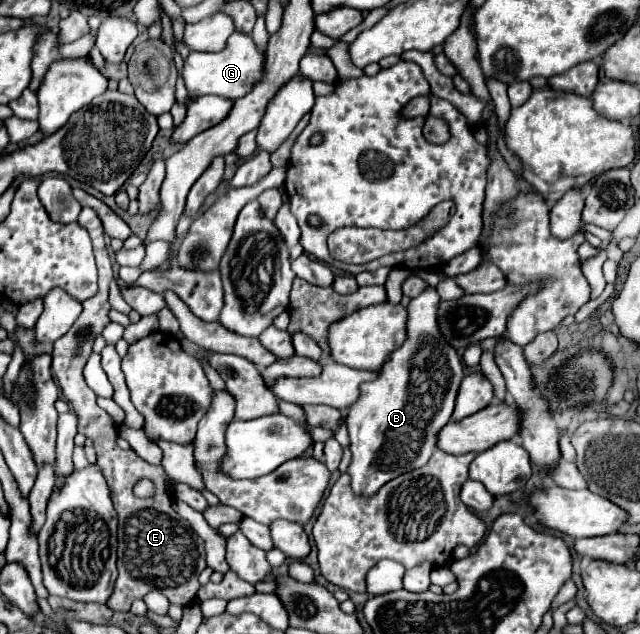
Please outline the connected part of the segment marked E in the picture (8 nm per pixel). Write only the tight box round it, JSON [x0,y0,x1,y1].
[51,208,207,612]

